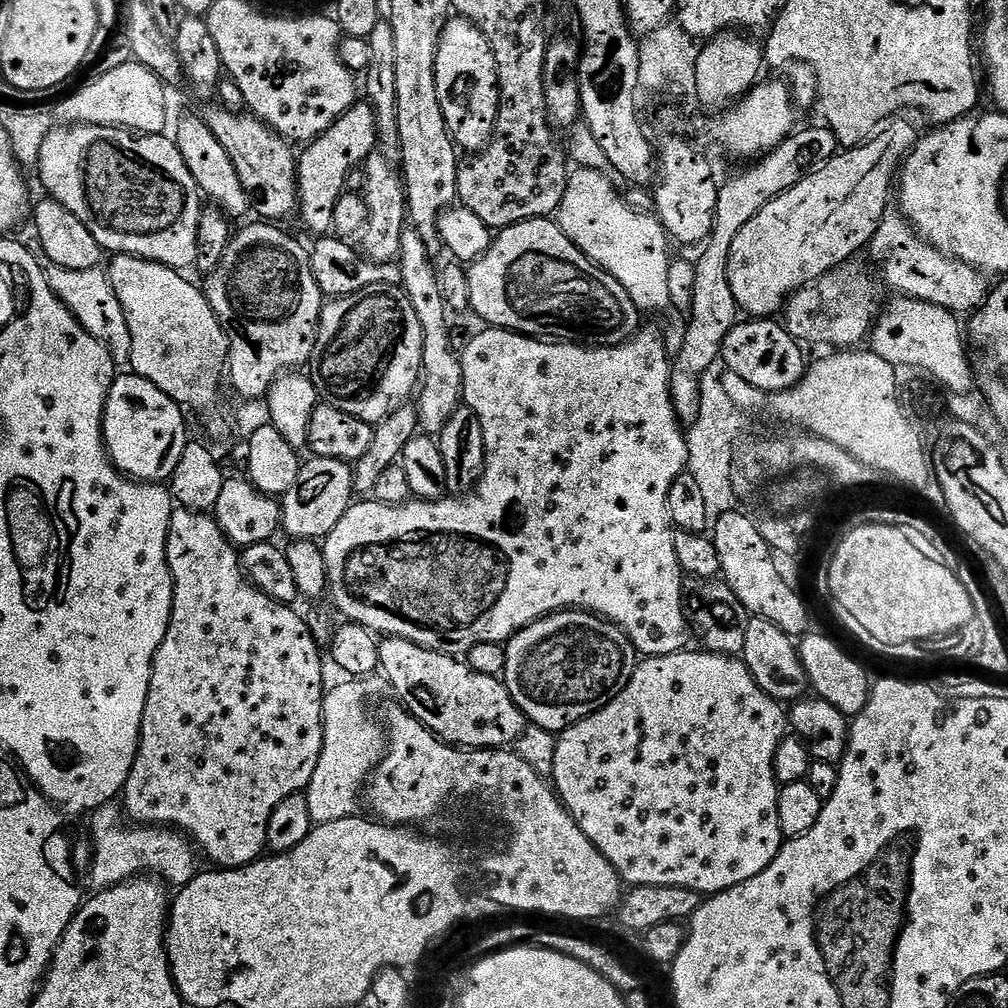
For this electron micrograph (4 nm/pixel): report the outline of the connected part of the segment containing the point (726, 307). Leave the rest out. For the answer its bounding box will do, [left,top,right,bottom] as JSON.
[672,126,837,425]

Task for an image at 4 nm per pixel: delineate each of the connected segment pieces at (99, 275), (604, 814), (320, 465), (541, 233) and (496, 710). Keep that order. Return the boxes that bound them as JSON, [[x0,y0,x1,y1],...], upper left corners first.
[[46,266,131,361],[550,650,790,894],[282,456,354,542],[467,218,642,348],[380,636,529,750]]

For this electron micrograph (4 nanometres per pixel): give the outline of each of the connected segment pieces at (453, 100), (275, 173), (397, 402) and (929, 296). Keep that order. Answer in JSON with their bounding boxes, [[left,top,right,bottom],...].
[[436,18,500,154],[206,106,298,222],[310,284,423,424],[870,210,990,314]]

